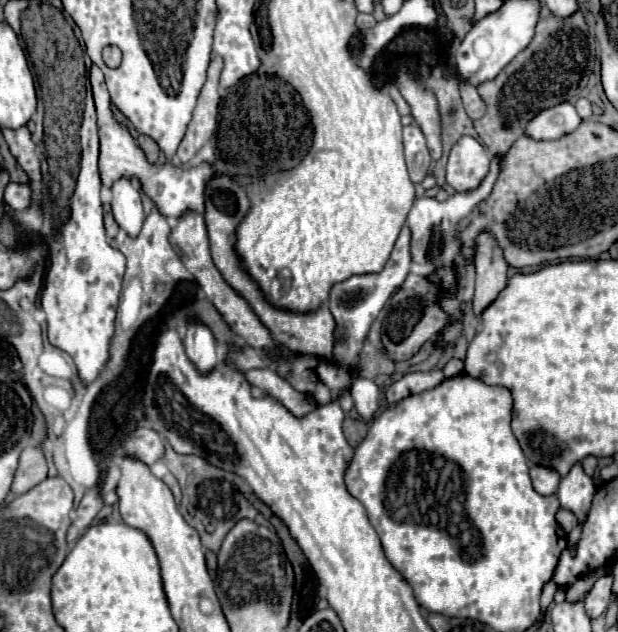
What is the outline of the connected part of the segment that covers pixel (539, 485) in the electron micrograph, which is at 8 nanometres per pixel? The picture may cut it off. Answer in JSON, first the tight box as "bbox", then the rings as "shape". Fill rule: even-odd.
{"bbox":[531,466,561,496],"shape":[[[533,466],[531,468],[531,480],[533,480],[533,488],[541,496],[551,496],[557,492],[561,476],[555,474],[555,470],[547,470],[543,466]]]}

